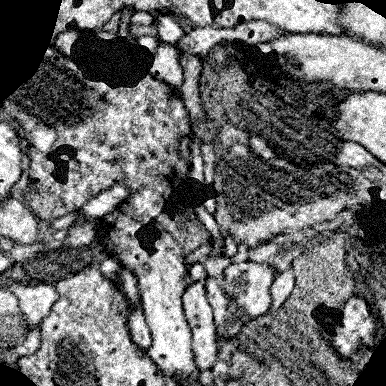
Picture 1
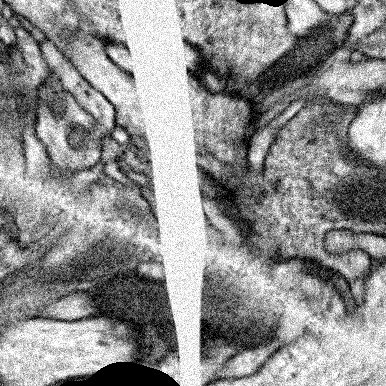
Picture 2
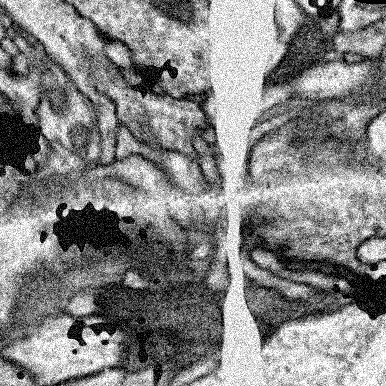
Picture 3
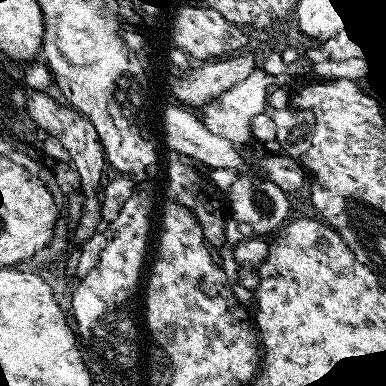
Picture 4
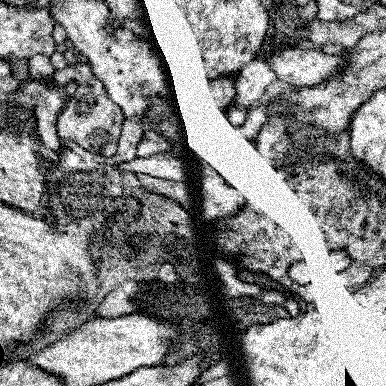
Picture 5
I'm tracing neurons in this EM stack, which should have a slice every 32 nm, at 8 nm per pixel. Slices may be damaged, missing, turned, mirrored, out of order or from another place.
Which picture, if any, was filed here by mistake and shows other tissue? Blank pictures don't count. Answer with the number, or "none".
4

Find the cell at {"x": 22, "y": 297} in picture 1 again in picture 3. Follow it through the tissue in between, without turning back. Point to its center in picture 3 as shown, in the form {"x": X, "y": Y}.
{"x": 288, "y": 14}

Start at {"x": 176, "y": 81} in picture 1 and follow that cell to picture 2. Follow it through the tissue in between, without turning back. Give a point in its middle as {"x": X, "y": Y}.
{"x": 288, "y": 272}

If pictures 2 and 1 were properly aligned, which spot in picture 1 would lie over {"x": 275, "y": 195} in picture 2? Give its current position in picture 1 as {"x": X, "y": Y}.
{"x": 133, "y": 150}

